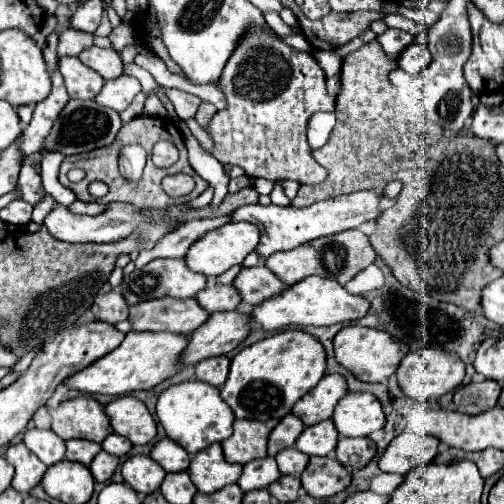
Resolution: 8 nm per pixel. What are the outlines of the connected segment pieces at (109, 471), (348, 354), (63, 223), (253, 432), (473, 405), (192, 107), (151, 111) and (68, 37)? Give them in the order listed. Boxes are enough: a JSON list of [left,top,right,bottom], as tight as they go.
[[90,450,118,482],[334,326,408,382],[44,202,142,244],[222,420,278,464],[454,380,500,414],[164,88,200,120],[144,96,166,116],[56,28,92,58]]

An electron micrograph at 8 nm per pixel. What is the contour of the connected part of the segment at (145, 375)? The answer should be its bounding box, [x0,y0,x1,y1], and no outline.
[66,332,188,396]

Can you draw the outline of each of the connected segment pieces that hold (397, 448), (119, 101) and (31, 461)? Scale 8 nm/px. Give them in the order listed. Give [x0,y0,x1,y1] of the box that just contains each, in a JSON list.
[[378,432,440,476],[96,76,142,112],[6,442,46,494]]

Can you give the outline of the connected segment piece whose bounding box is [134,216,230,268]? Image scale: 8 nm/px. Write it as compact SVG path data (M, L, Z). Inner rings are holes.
M228 216L186 222L184 226L178 226L174 232L166 234L152 250L142 250L134 264L136 264L136 268L140 268L140 266L146 266L154 258L182 258L188 252L188 246L192 246L192 242L196 242L202 234L216 230L228 222L230 222Z

